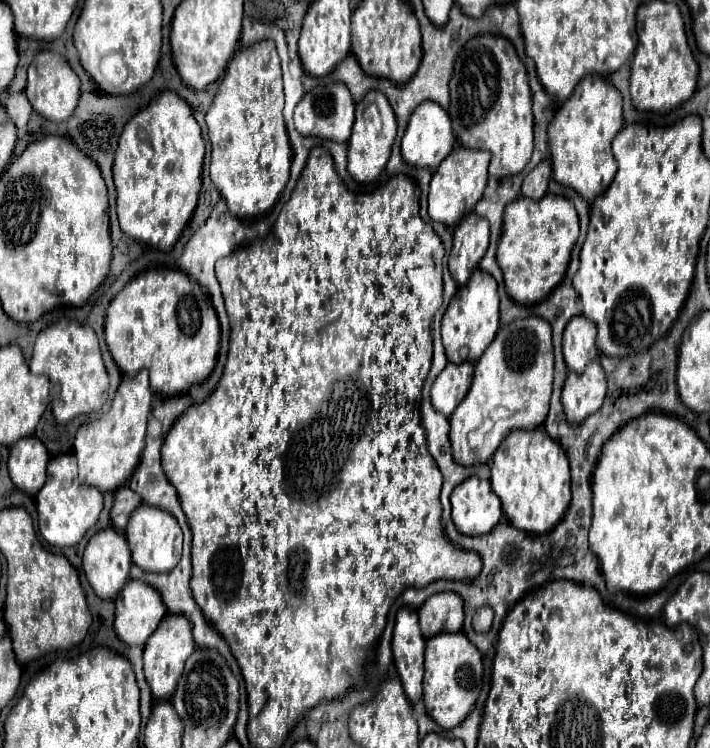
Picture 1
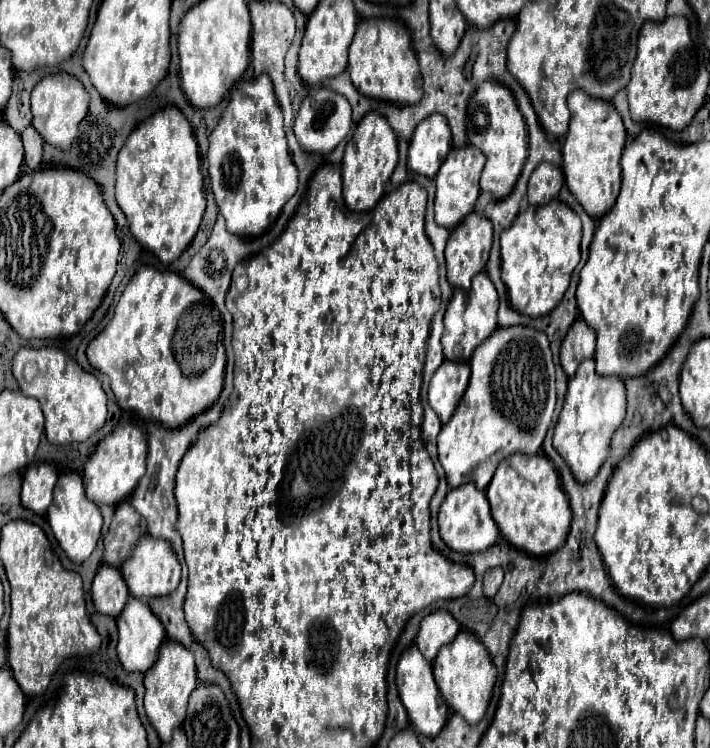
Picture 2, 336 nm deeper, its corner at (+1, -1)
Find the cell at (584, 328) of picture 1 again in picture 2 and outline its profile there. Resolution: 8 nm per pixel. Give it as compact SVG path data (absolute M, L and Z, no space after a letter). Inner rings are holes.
M575 320L561 344L561 366L569 378L575 376L577 366L593 358L595 354L595 332L587 328L583 320Z

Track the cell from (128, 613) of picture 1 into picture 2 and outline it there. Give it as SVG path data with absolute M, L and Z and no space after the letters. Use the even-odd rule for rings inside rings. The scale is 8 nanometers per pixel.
M131 598L125 604L121 616L117 618L117 626L119 626L117 654L119 654L123 670L125 672L147 672L147 668L151 668L151 664L155 664L155 656L159 656L159 644L163 644L163 640L165 640L163 624L151 612L151 608L147 608L147 604L143 600Z

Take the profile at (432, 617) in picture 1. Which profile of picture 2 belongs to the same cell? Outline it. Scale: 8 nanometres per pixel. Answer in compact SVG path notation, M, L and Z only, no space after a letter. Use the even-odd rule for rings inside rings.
M433 612L427 618L423 618L415 644L425 656L425 660L433 662L439 648L451 644L459 630L459 622L449 612Z

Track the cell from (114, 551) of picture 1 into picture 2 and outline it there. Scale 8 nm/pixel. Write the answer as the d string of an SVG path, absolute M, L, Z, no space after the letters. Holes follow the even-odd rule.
M103 564L91 588L91 598L93 598L97 612L117 618L127 602L127 596L129 596L129 590L121 572L113 566Z

